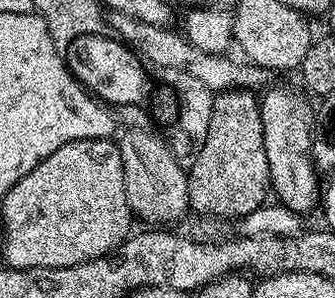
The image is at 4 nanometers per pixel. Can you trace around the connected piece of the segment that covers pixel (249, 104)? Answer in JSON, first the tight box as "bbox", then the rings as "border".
{"bbox":[188,90,271,220],"border":[[[225,90],[215,93],[212,104],[212,120],[208,123],[208,136],[193,155],[194,163],[188,166],[188,200],[196,215],[207,214],[210,218],[234,218],[240,220],[248,212],[267,205],[266,190],[271,189],[268,156],[264,156],[264,128],[260,98],[253,90]]]}

